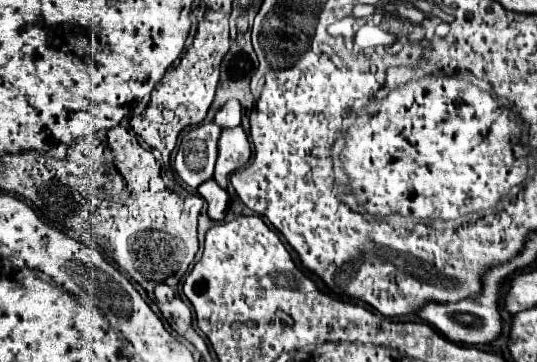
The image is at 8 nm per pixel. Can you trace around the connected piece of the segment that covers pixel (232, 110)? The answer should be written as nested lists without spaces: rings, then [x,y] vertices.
[[[230,100],[224,108],[218,110],[214,122],[220,128],[236,128],[236,126],[240,126],[240,114],[242,114],[240,112],[240,104],[234,102],[234,100]]]

